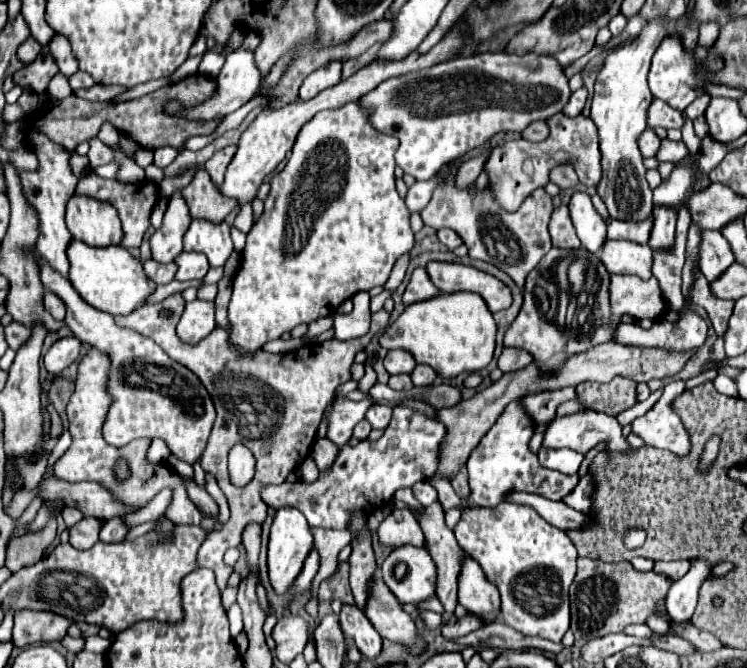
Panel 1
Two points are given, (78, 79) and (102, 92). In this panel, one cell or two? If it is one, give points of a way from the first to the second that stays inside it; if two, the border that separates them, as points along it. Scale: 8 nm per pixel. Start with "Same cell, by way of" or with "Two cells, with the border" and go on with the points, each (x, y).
Two cells, with the border (74, 92), (82, 88), (94, 87), (96, 84)

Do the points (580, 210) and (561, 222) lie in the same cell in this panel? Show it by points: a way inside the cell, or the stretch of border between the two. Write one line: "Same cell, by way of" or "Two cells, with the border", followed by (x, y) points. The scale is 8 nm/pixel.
Two cells, with the border (568, 206), (571, 219), (573, 225), (575, 226), (577, 237), (580, 239), (582, 248)

